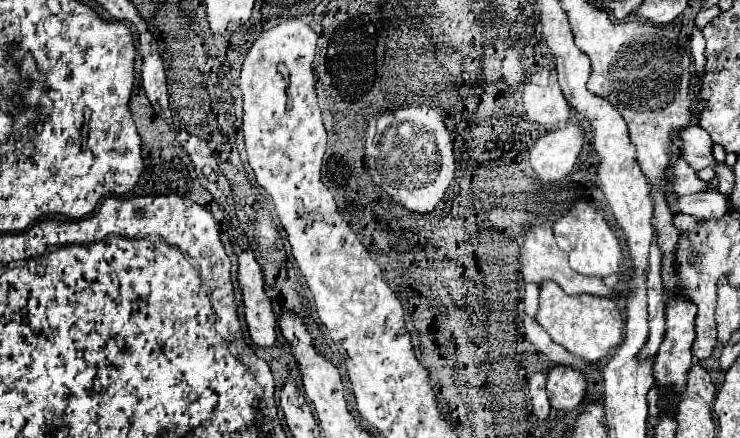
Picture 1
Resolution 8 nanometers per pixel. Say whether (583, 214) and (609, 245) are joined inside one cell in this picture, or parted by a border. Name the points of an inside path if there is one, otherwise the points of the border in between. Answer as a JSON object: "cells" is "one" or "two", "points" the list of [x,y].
{"cells":"one","points":[[594,232]]}

